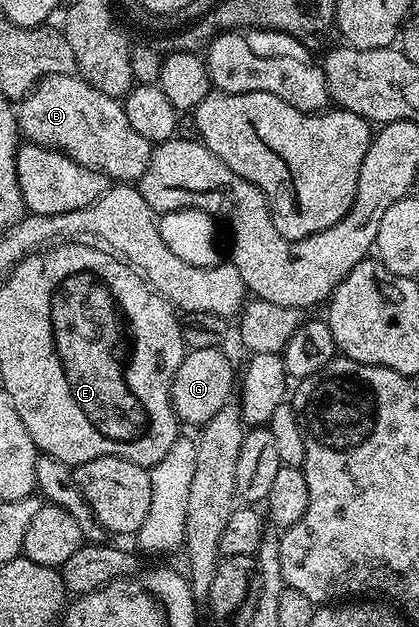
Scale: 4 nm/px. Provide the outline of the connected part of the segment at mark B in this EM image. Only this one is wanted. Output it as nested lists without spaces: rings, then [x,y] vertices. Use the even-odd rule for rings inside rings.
[[[79,75],[47,76],[40,81],[16,108],[16,127],[25,141],[40,144],[44,148],[54,148],[66,153],[71,160],[100,172],[112,182],[138,182],[152,157],[153,141],[142,138],[134,126],[130,126],[127,107],[117,97],[102,94]]]

